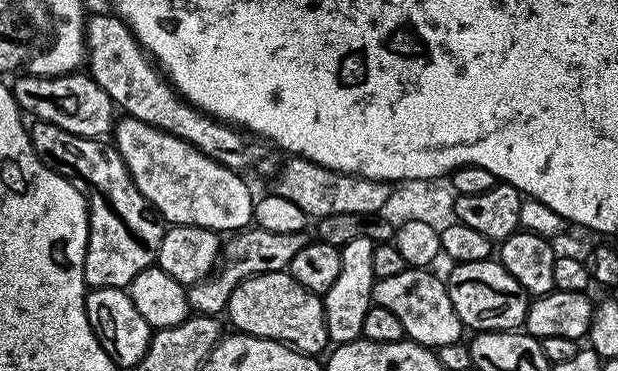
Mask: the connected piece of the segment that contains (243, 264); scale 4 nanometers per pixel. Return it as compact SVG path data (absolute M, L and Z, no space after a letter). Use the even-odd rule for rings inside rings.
M251 227L246 230L234 232L228 242L227 240L220 248L219 260L211 273L207 274L197 284L188 286L187 301L192 310L200 316L218 316L227 307L228 297L240 282L246 278L254 277L257 274L281 273L290 268L293 256L302 247L307 247L312 234L308 230L301 232L281 232L265 231L258 227Z

